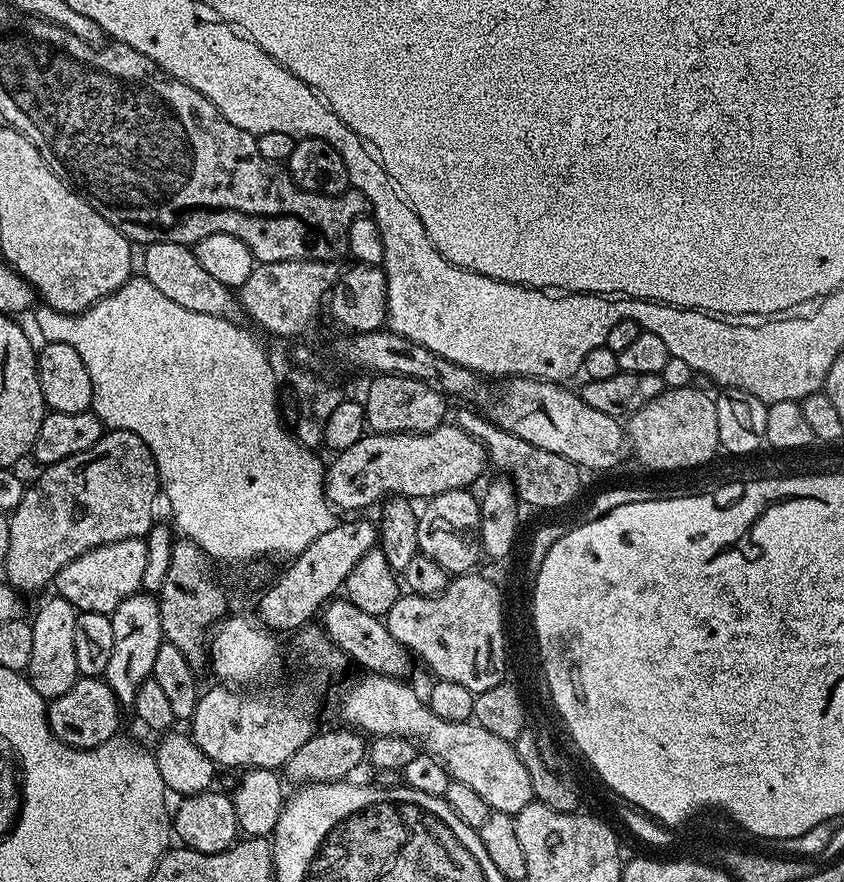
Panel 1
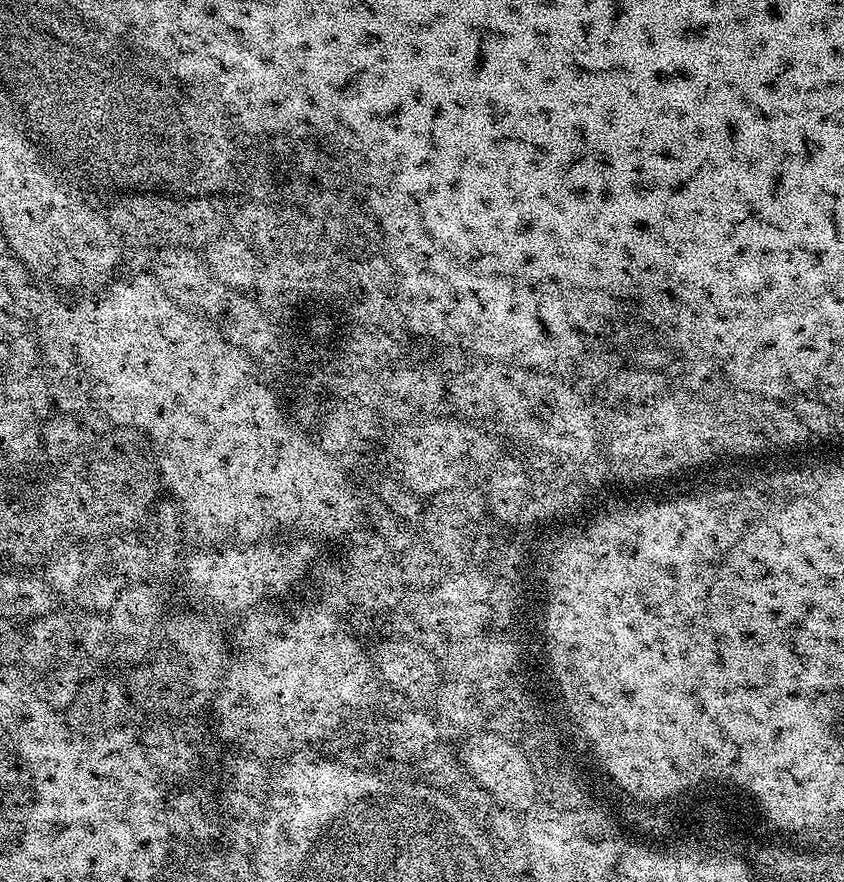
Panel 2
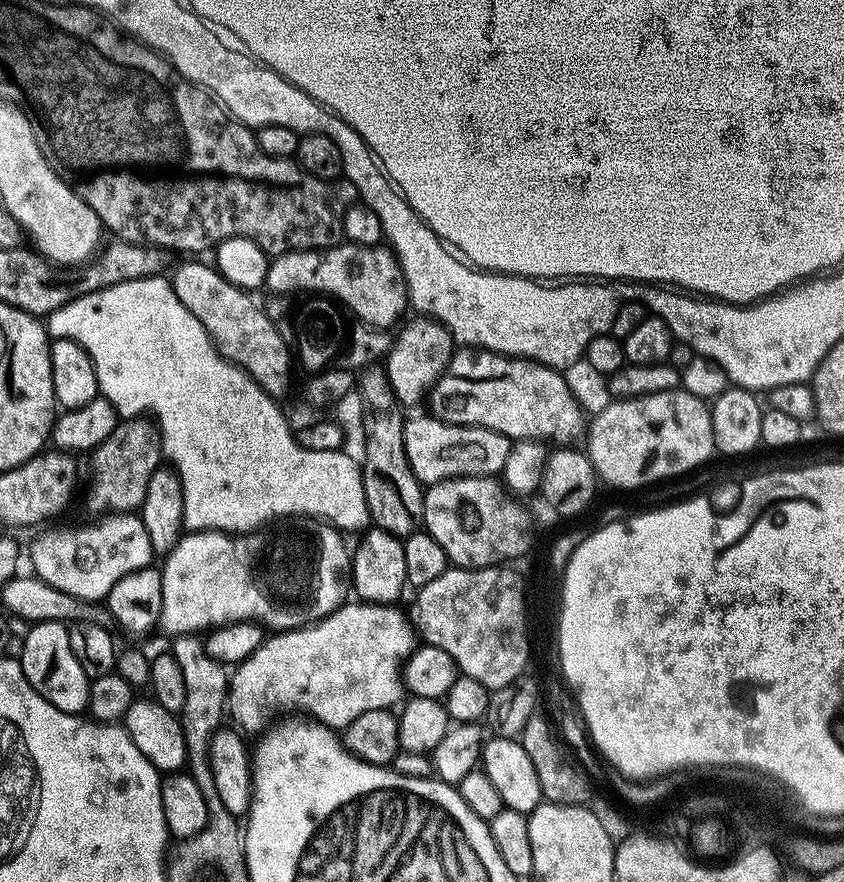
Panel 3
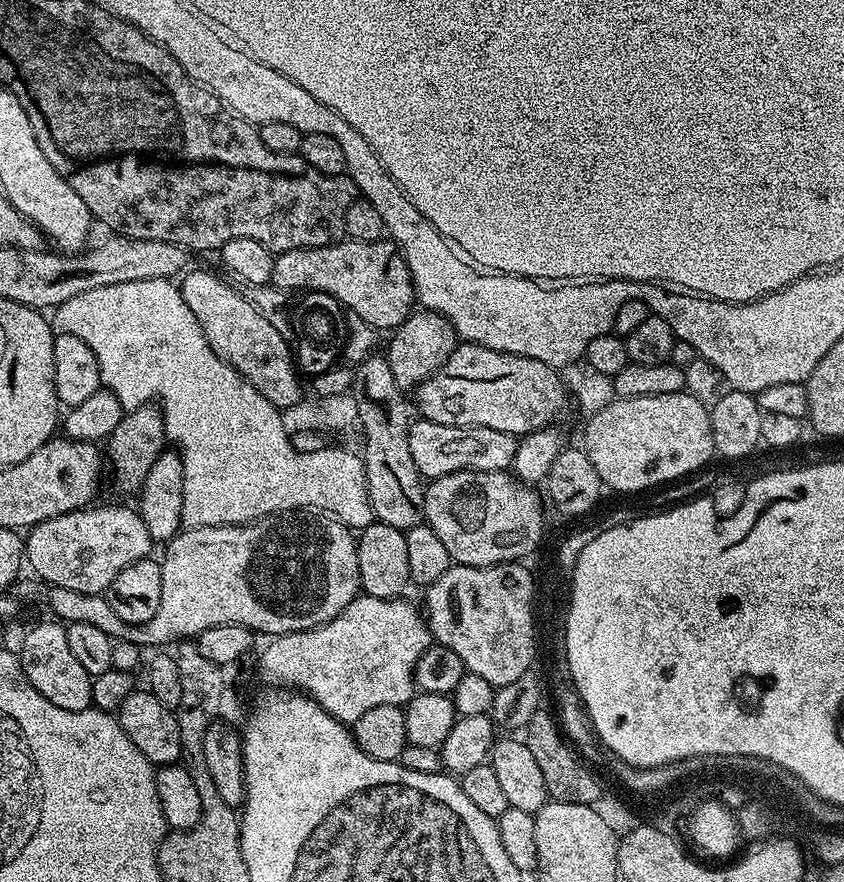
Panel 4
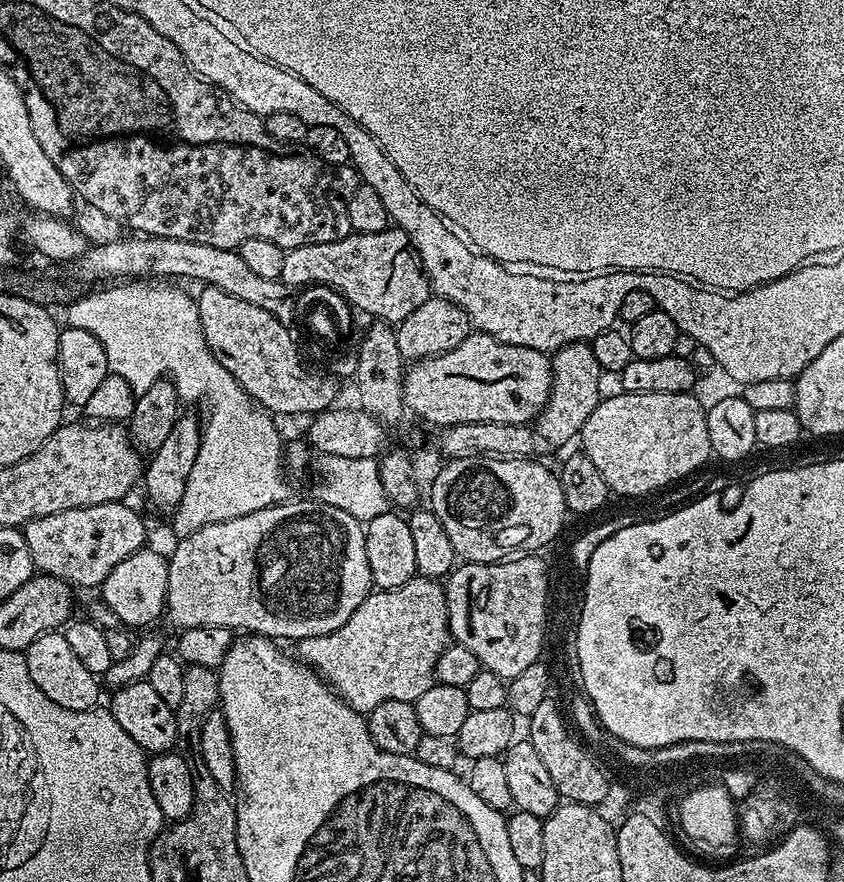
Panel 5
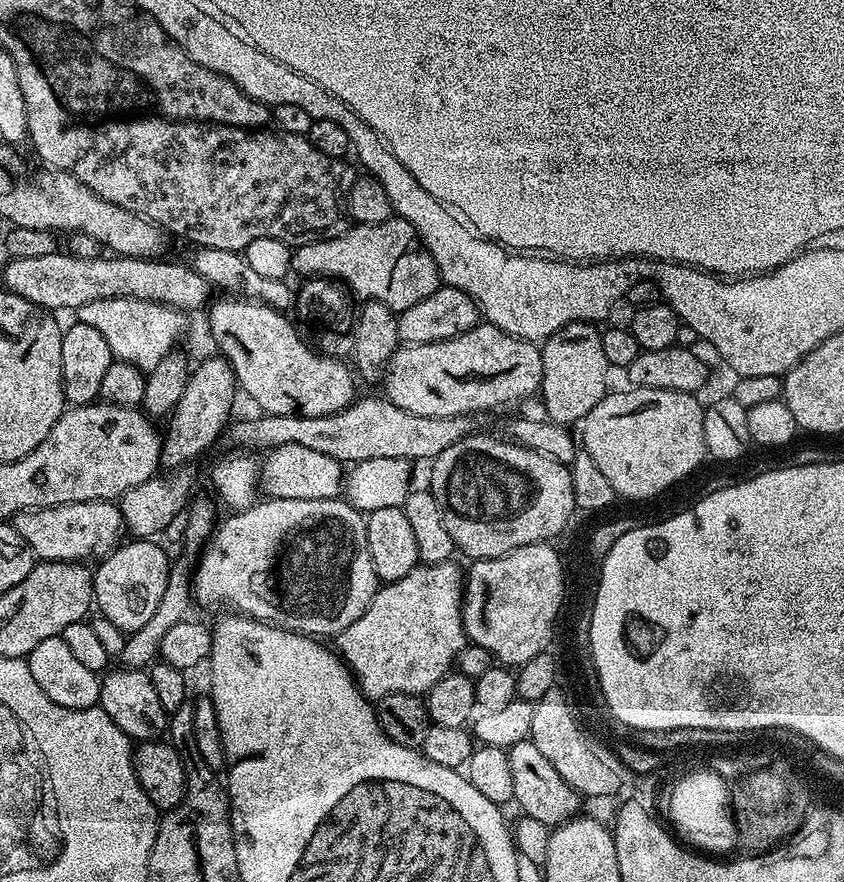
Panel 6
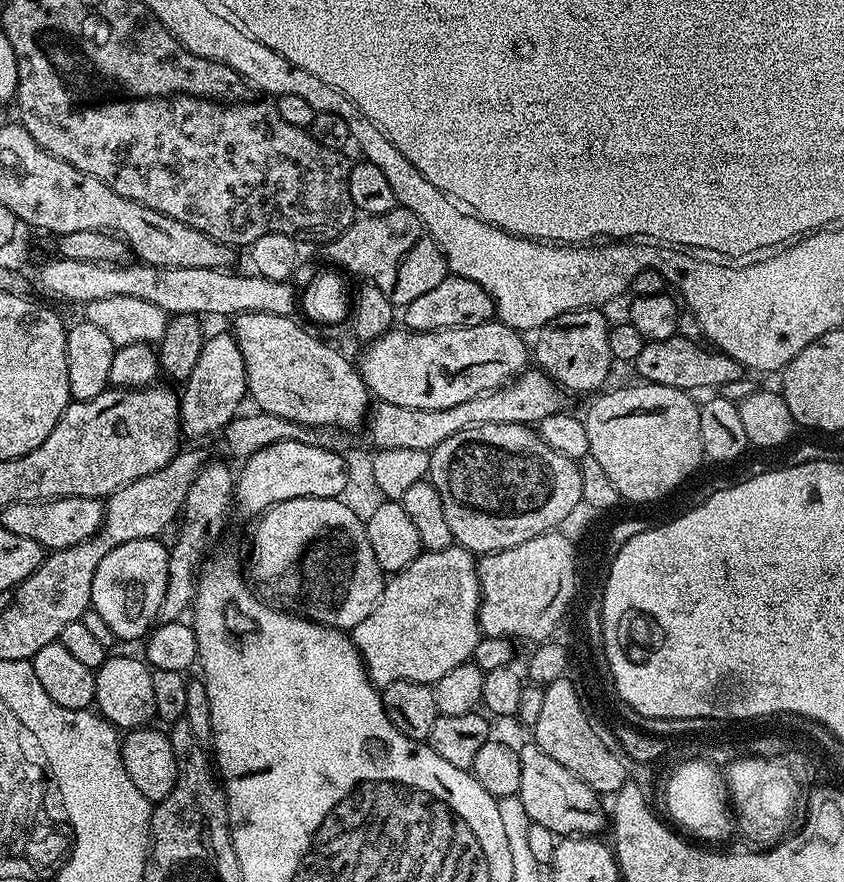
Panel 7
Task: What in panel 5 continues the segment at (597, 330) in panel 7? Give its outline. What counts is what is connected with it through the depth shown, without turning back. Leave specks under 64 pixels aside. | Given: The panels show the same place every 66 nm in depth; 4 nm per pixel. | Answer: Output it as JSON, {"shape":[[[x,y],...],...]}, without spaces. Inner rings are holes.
{"shape":[[[588,342],[564,344],[557,352],[551,353],[550,359],[552,385],[546,406],[534,421],[534,436],[543,447],[545,444],[548,448],[560,448],[579,437],[586,418],[590,418],[590,414],[594,414],[594,410],[599,406],[602,399],[602,370],[598,366],[598,358],[594,358],[592,345]]]}

